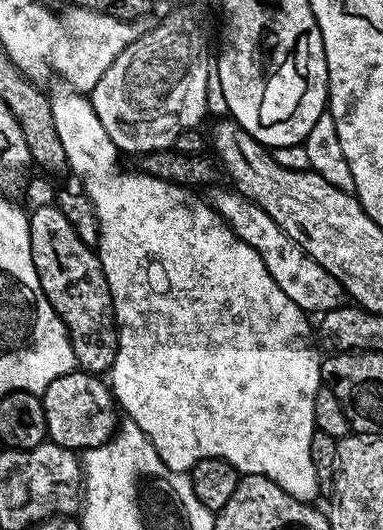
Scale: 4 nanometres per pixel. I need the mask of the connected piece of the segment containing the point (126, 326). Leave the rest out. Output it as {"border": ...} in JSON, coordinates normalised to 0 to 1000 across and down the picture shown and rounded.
{"border":[[[164,170],[133,174],[131,179],[141,243],[151,243],[151,260],[162,264],[162,281],[178,298],[175,321],[191,323],[219,343],[217,366],[227,368],[230,377],[245,387],[261,419],[256,479],[272,521],[287,538],[292,591],[313,634],[308,666],[287,694],[287,709],[292,708],[287,728],[311,774],[332,789],[345,791],[350,802],[371,809],[371,817],[381,817],[413,862],[423,862],[423,870],[444,885],[491,892],[520,866],[569,862],[611,877],[611,885],[624,889],[629,898],[681,896],[715,908],[715,915],[747,923],[757,938],[796,945],[822,943],[822,934],[833,936],[838,923],[830,915],[820,870],[809,870],[809,840],[828,815],[820,794],[820,749],[841,728],[836,713],[841,670],[825,664],[828,649],[817,640],[820,617],[817,611],[815,617],[804,611],[807,596],[778,575],[768,575],[768,568],[757,568],[757,560],[747,560],[736,545],[726,545],[726,530],[705,523],[695,500],[684,500],[684,485],[674,485],[674,477],[653,470],[642,455],[616,445],[551,389],[530,391],[527,385],[512,383],[499,358],[465,347],[413,340],[358,319],[313,323],[316,287],[303,283],[298,266],[287,266],[287,251],[266,243],[266,228],[256,228],[256,213],[245,213],[238,185],[204,172]]]}

